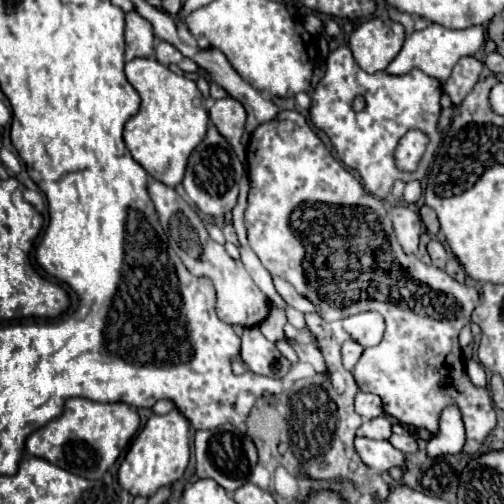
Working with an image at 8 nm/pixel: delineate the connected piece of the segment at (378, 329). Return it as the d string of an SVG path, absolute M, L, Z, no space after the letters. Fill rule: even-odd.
M360 312L344 320L344 330L364 348L376 346L384 334L384 318L378 312Z

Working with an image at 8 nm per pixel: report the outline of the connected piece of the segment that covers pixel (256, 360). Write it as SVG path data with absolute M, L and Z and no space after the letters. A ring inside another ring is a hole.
M258 326L244 328L240 356L248 370L262 376L284 378L290 372L290 362L278 352L274 342L264 338Z

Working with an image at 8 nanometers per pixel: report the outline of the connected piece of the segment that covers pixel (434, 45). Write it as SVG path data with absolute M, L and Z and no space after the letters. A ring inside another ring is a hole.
M430 24L428 28L414 32L406 38L402 50L398 52L398 56L388 64L386 72L394 74L394 76L402 76L404 72L410 72L412 68L422 70L424 74L438 78L440 82L446 82L448 76L452 74L454 64L470 54L476 54L480 48L484 46L484 32L480 26L472 26L466 30L448 30L440 24Z

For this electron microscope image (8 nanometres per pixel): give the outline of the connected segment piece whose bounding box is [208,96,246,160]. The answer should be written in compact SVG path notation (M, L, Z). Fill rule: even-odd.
M226 96L226 98L214 102L214 106L208 110L208 116L214 122L214 126L218 128L218 132L232 144L236 156L240 156L240 160L246 160L246 156L242 152L244 148L240 144L240 138L244 132L244 122L246 122L244 106L238 100Z

